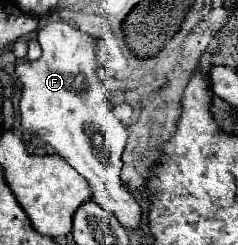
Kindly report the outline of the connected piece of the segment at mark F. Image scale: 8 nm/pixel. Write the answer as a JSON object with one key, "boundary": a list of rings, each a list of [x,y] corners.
{"boundary":[[[51,21],[37,33],[37,41],[43,49],[41,59],[25,61],[17,65],[17,77],[23,83],[23,97],[19,103],[21,125],[31,135],[39,135],[45,143],[49,143],[69,165],[75,167],[79,175],[85,177],[89,189],[93,191],[93,199],[109,213],[113,213],[123,227],[137,227],[141,219],[141,207],[135,203],[133,195],[121,183],[121,153],[127,141],[127,129],[115,115],[111,113],[111,103],[107,99],[107,87],[97,77],[97,39],[71,27],[65,21]]]}

